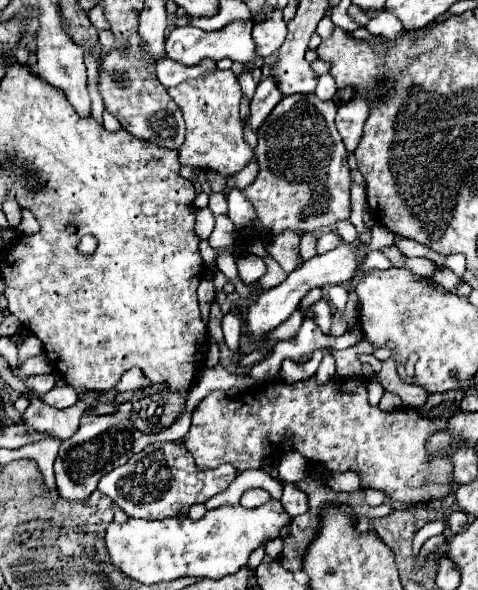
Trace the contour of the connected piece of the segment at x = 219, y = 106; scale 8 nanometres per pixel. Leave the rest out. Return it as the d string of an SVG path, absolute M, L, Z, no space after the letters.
M216 70L194 80L186 80L176 88L168 88L172 100L182 110L186 122L186 140L180 148L184 166L214 170L222 176L240 172L252 160L252 148L244 142L244 122L240 122L240 86L232 70Z

